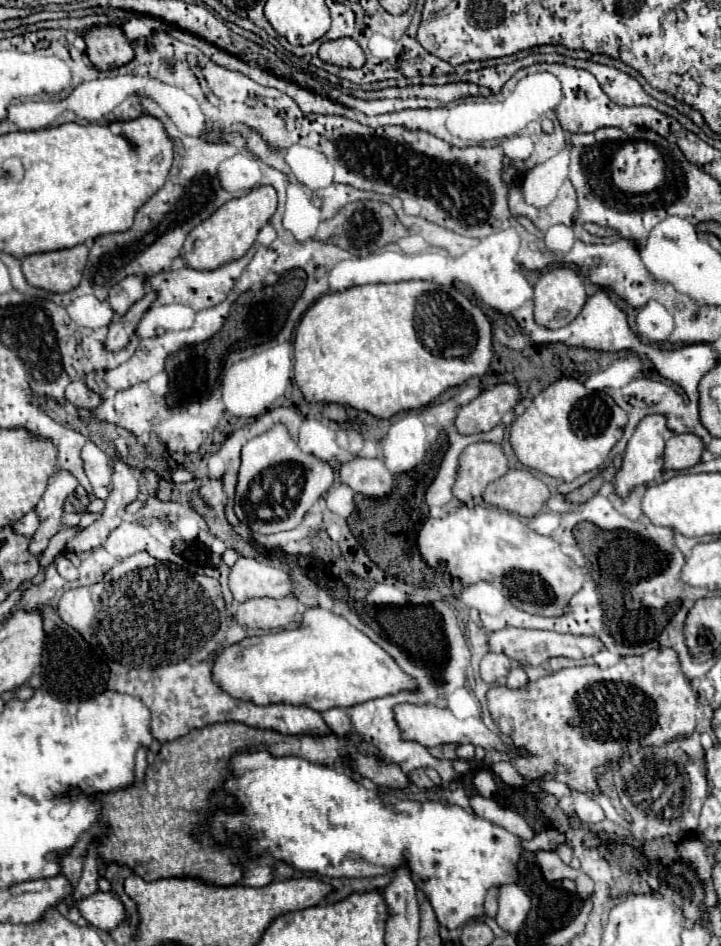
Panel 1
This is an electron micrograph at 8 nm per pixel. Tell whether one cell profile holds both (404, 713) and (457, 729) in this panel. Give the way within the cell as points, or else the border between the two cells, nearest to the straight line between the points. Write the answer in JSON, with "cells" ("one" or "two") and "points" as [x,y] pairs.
{"cells":"one","points":[[430,722]]}

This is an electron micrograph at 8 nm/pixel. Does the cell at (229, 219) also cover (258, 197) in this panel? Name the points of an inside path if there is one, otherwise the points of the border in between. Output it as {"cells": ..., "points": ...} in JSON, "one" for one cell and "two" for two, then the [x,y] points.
{"cells":"one","points":[[242,206]]}

